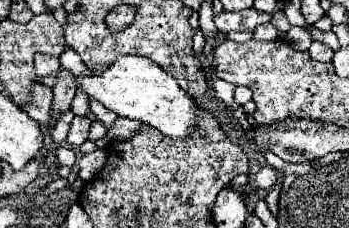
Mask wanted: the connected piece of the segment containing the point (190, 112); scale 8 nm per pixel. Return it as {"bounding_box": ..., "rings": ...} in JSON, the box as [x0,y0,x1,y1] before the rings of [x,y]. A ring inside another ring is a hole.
{"bounding_box":[74,54,196,138],"rings":[[[124,54],[118,56],[116,62],[104,66],[100,72],[90,70],[90,74],[74,76],[74,84],[78,90],[86,92],[90,100],[100,102],[104,108],[116,112],[118,116],[126,116],[130,120],[138,120],[142,124],[154,126],[166,136],[182,138],[190,134],[190,128],[196,124],[196,102],[188,96],[176,80],[166,74],[156,62],[146,60],[142,56]]]}

